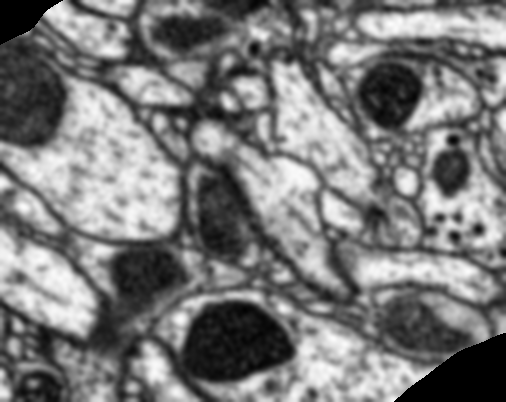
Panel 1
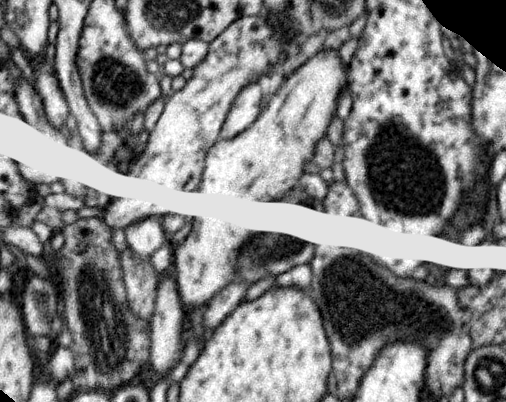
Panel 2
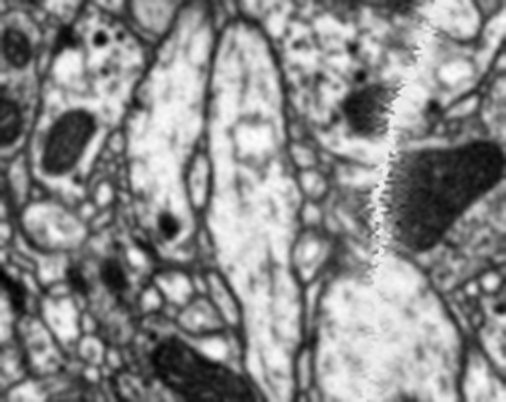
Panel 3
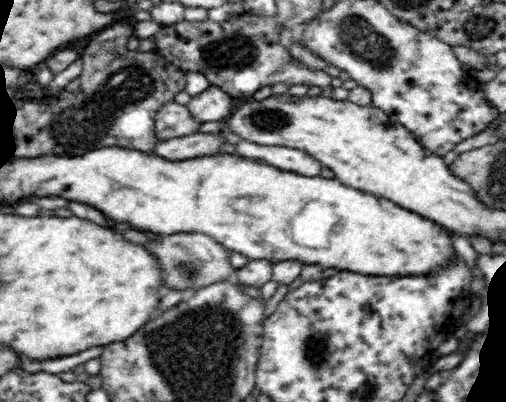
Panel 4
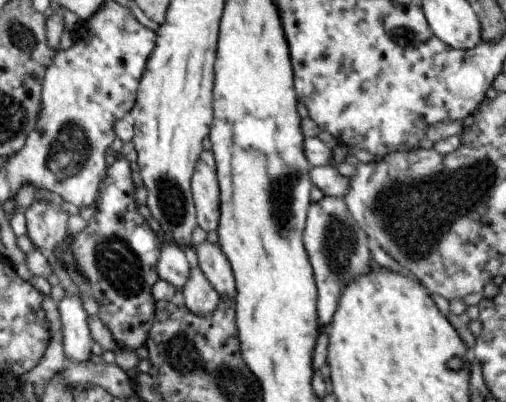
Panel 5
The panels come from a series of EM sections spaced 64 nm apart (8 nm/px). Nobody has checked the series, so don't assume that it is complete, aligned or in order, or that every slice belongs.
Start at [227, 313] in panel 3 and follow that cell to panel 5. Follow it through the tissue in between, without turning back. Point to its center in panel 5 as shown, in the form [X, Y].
[212, 261]

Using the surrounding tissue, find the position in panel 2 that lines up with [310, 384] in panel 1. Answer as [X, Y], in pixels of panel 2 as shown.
[417, 82]

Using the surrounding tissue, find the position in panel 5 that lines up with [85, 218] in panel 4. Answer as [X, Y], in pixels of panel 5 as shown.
[319, 356]

